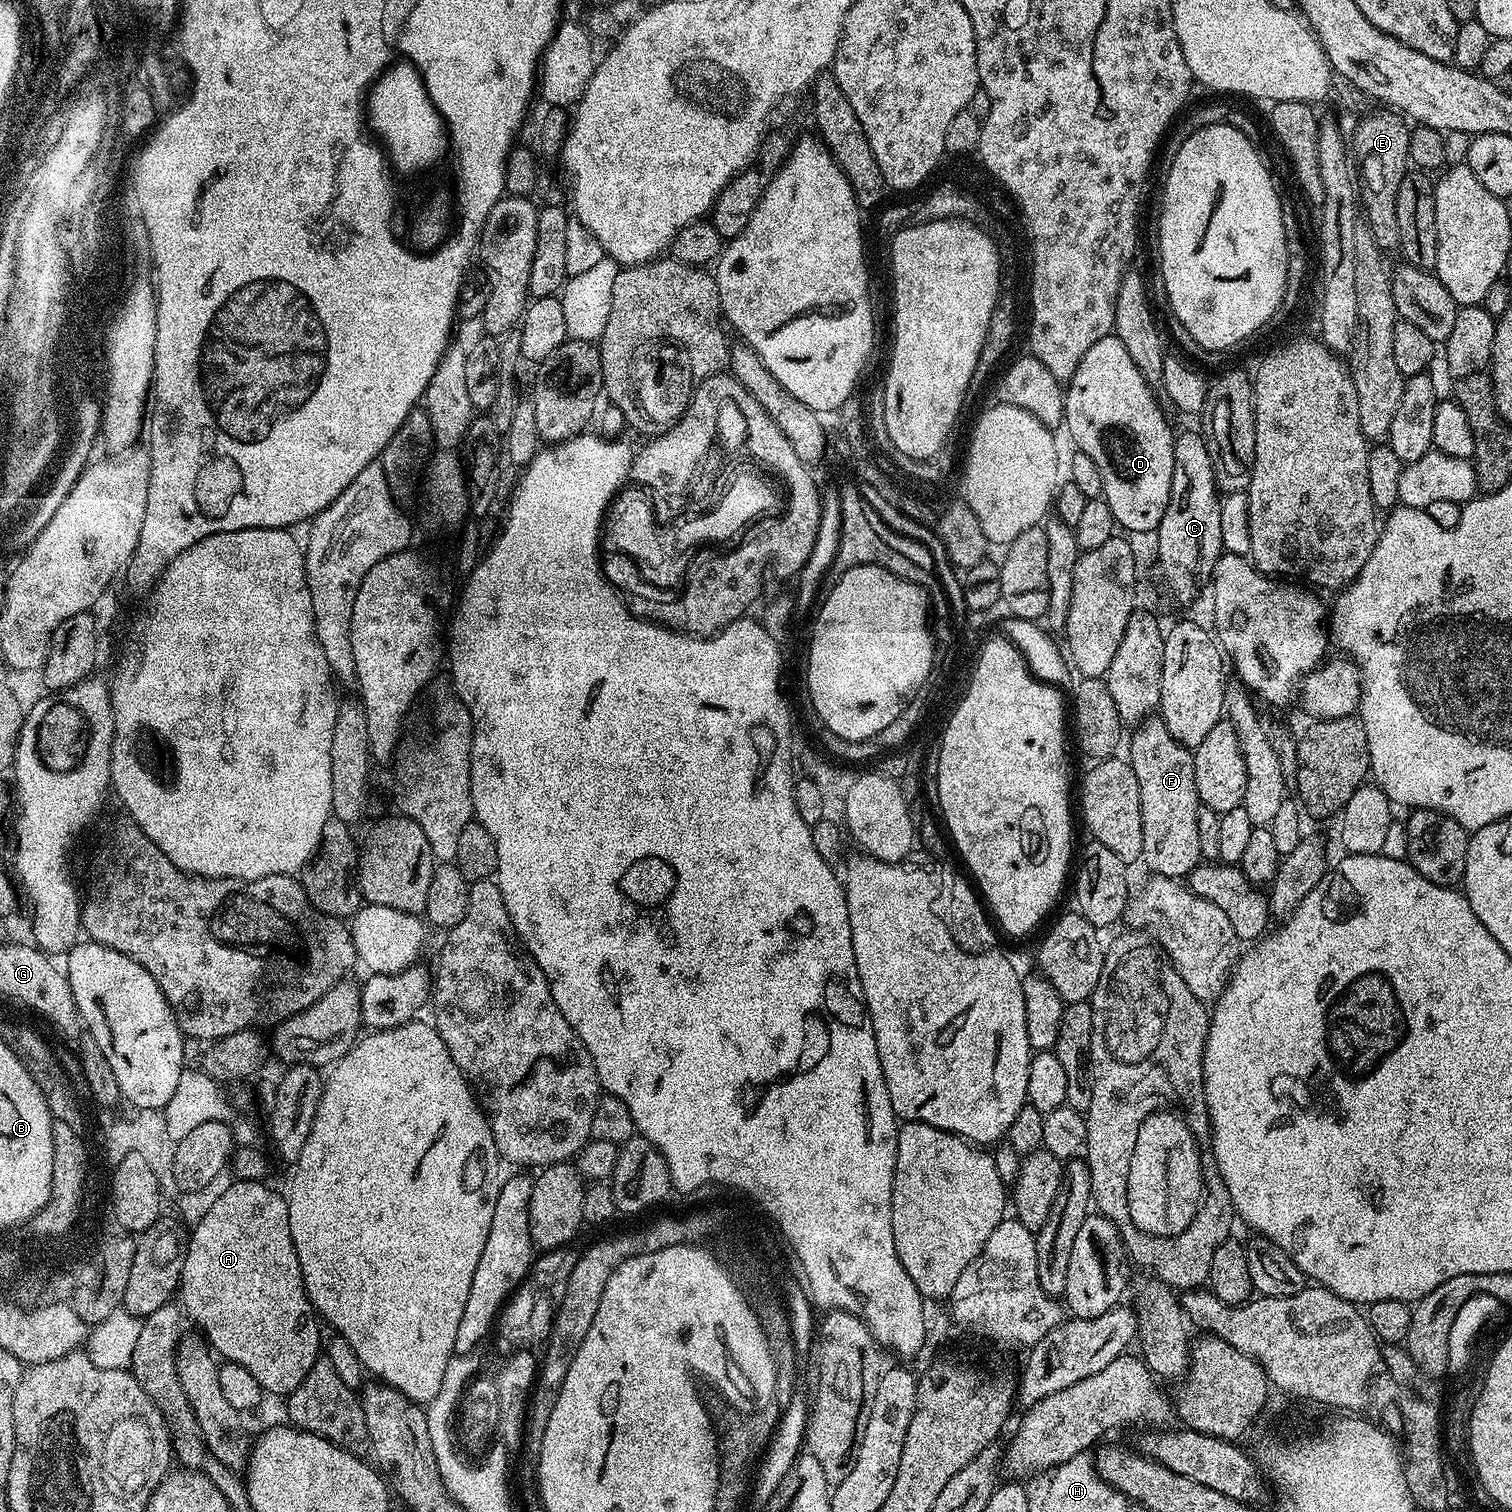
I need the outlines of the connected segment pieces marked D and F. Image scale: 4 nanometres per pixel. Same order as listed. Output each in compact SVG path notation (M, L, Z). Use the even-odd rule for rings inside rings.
M1113 334L1094 342L1094 346L1086 350L1086 358L1078 362L1078 370L1074 370L1072 379L1067 381L1064 394L1066 429L1072 435L1075 447L1094 458L1094 466L1098 466L1098 474L1102 474L1102 499L1110 506L1117 525L1125 533L1155 533L1162 522L1162 514L1166 514L1166 502L1170 502L1170 478L1174 478L1174 431L1152 392L1155 392L1153 385L1138 374L1138 366L1134 366L1130 354L1126 354L1126 346L1122 346Z
M1153 714L1140 724L1135 725L1132 741L1128 744L1127 759L1134 770L1134 778L1138 778L1138 794L1142 798L1142 857L1157 876L1173 878L1187 877L1197 864L1201 863L1198 846L1198 810L1202 807L1198 798L1198 790L1194 786L1193 749L1180 744L1170 730L1166 730L1166 722L1159 715Z

